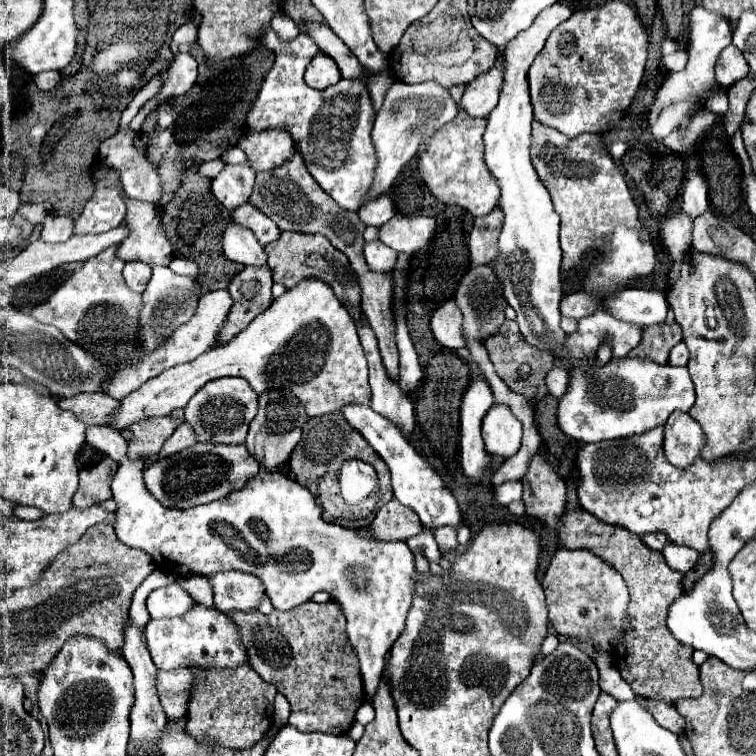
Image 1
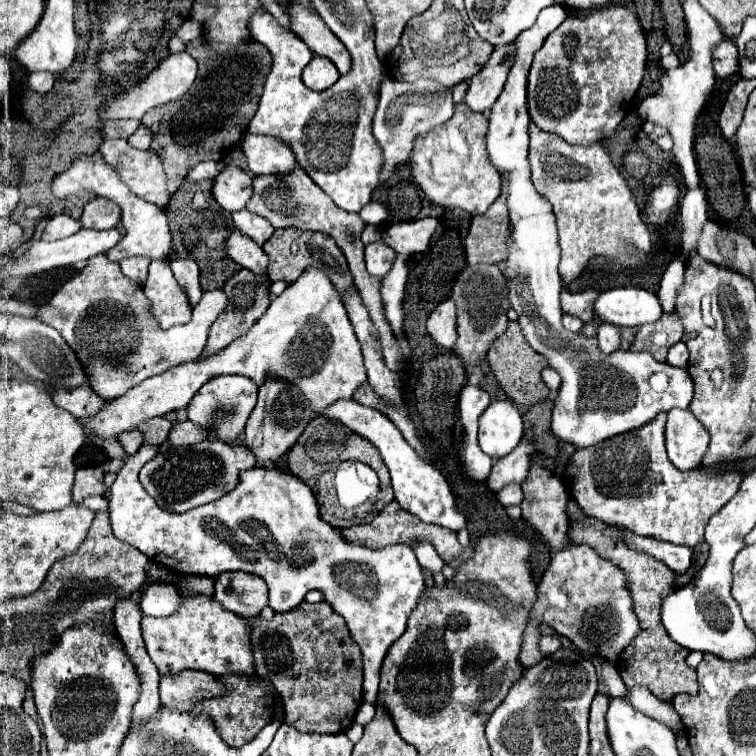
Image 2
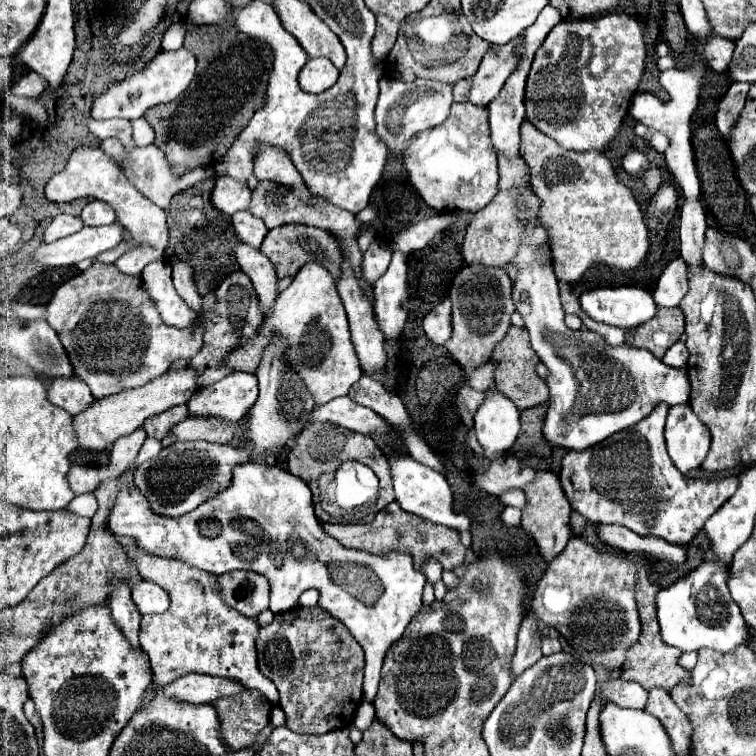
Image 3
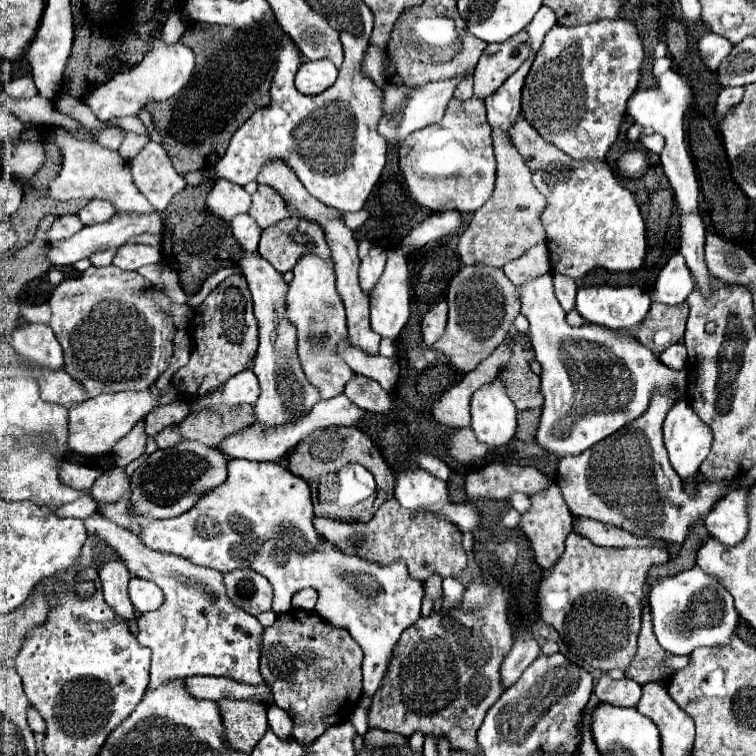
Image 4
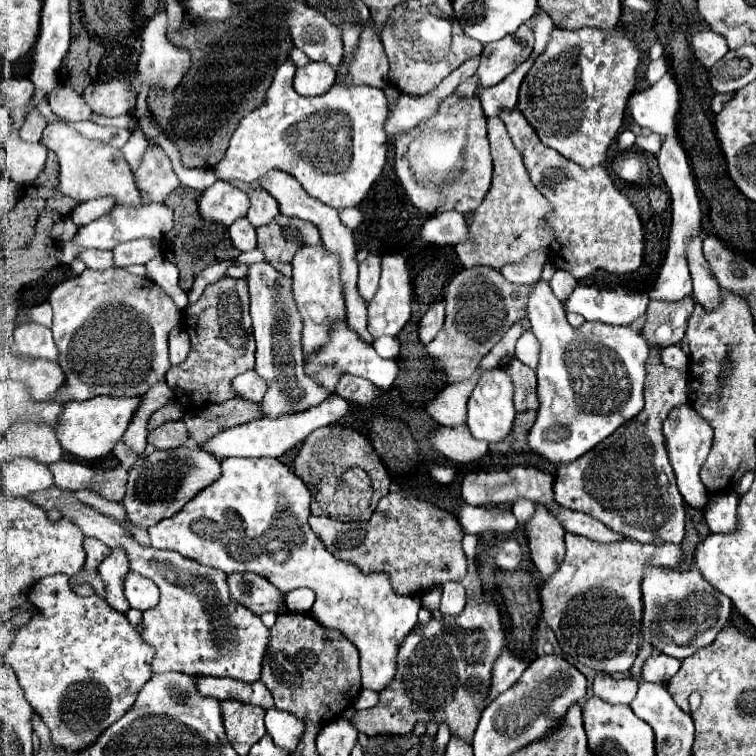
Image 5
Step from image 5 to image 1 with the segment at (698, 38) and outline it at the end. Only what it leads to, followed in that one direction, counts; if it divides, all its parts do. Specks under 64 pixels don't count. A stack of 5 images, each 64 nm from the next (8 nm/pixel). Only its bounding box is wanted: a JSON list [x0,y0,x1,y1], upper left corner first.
[716,46,750,88]

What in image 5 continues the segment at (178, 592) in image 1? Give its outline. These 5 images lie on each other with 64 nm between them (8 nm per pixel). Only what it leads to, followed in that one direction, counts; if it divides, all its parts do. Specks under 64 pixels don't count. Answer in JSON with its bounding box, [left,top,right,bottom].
[124,572,160,610]

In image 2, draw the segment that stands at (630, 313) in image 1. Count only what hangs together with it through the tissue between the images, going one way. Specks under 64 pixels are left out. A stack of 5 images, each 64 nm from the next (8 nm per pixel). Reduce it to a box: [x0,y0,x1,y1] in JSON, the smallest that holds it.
[594,286,664,328]

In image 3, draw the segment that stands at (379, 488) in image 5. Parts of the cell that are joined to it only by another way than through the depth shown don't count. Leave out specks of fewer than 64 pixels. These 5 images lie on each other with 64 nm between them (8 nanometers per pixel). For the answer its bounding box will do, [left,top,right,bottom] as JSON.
[288,422,394,512]

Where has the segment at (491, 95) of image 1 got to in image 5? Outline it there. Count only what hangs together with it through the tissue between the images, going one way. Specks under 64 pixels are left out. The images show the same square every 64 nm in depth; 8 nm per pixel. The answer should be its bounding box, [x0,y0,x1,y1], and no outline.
[476,22,534,88]

